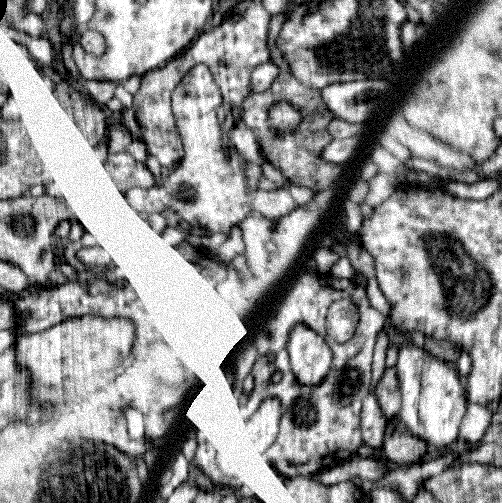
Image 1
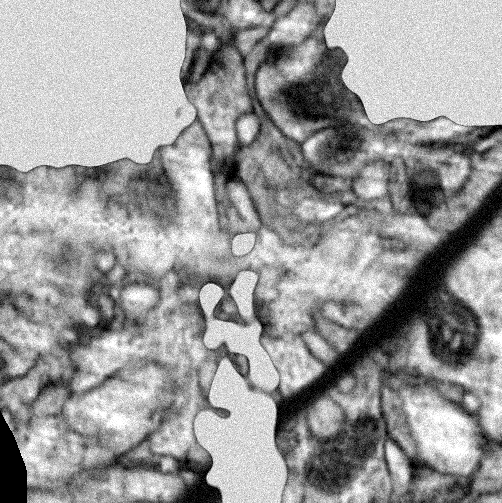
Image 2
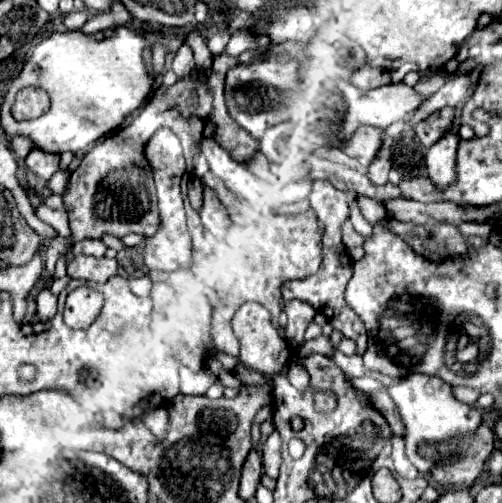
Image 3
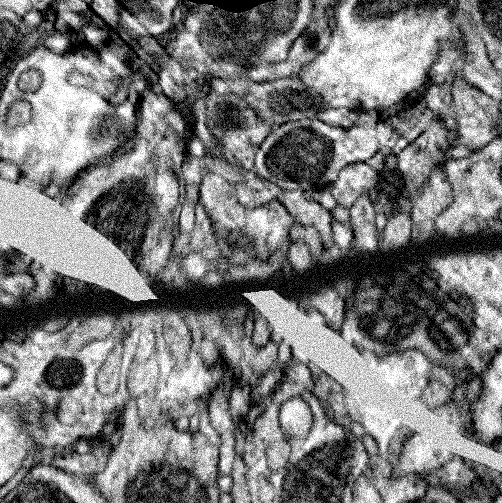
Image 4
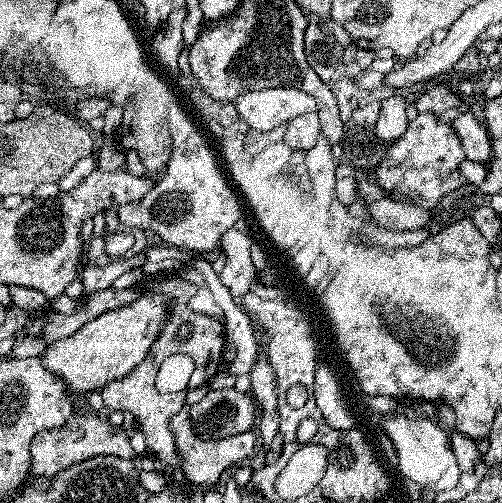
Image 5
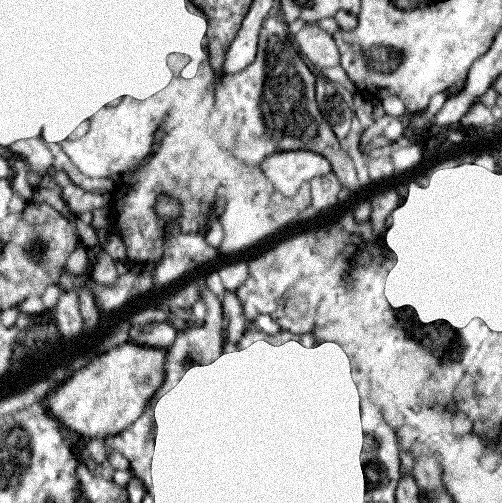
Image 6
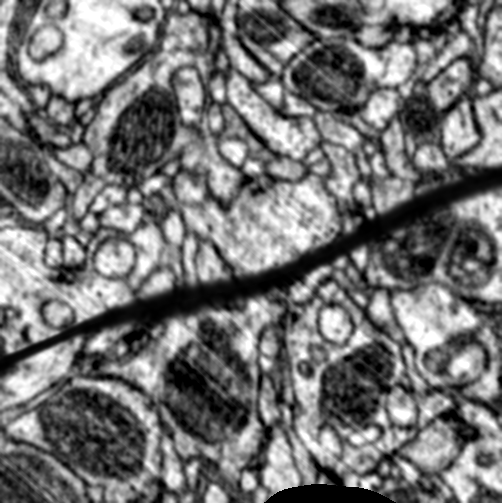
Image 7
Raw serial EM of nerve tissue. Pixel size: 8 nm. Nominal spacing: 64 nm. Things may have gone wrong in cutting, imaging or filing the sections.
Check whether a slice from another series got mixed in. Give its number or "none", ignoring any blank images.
none

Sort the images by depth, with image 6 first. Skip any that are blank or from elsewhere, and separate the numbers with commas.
6, 5, 1, 2, 3, 7, 4

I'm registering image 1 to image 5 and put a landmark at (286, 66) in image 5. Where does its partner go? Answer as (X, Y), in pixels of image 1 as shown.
(385, 61)

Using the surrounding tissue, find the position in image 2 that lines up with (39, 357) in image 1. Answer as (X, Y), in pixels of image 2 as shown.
(100, 408)

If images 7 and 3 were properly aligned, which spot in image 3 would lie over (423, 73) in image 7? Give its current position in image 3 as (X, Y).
(415, 116)

